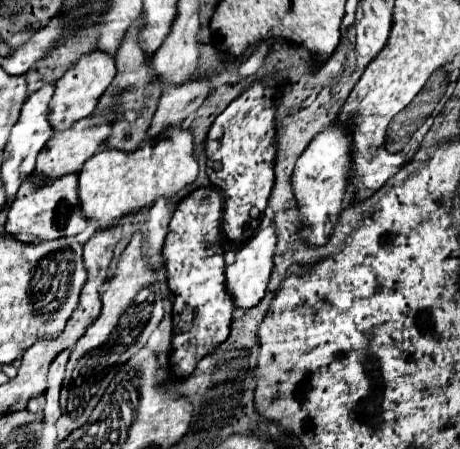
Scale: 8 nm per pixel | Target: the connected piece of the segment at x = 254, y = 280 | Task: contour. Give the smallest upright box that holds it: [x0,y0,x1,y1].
[225,221,277,307]

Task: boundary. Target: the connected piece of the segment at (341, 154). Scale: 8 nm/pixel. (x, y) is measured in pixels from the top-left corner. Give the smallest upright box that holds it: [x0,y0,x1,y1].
[293,119,353,245]

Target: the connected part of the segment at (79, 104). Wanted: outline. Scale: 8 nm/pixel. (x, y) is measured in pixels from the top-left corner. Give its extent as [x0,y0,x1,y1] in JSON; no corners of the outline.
[49,51,115,129]

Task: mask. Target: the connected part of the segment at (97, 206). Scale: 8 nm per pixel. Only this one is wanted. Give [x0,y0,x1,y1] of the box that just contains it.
[79,125,197,229]

